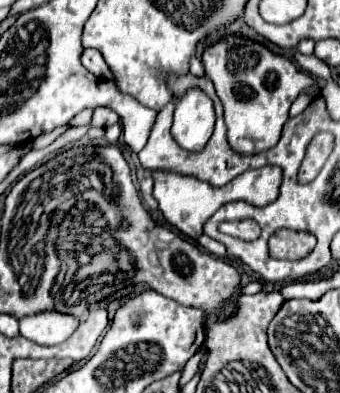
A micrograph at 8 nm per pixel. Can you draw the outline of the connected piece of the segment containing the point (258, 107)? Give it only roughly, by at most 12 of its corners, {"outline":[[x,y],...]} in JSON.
{"outline":[[226,35],[202,63],[228,145],[274,147],[292,101],[321,92],[260,43]]}

